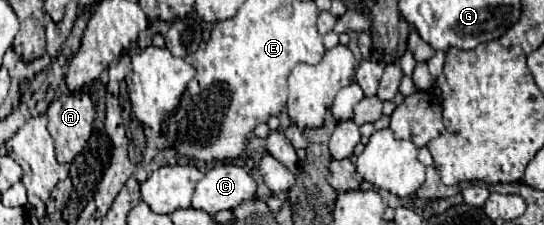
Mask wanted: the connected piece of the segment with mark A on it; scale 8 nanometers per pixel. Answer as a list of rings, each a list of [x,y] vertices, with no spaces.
[[[86,93],[60,95],[48,107],[48,131],[56,143],[58,163],[72,163],[90,139],[94,123],[94,103]]]

